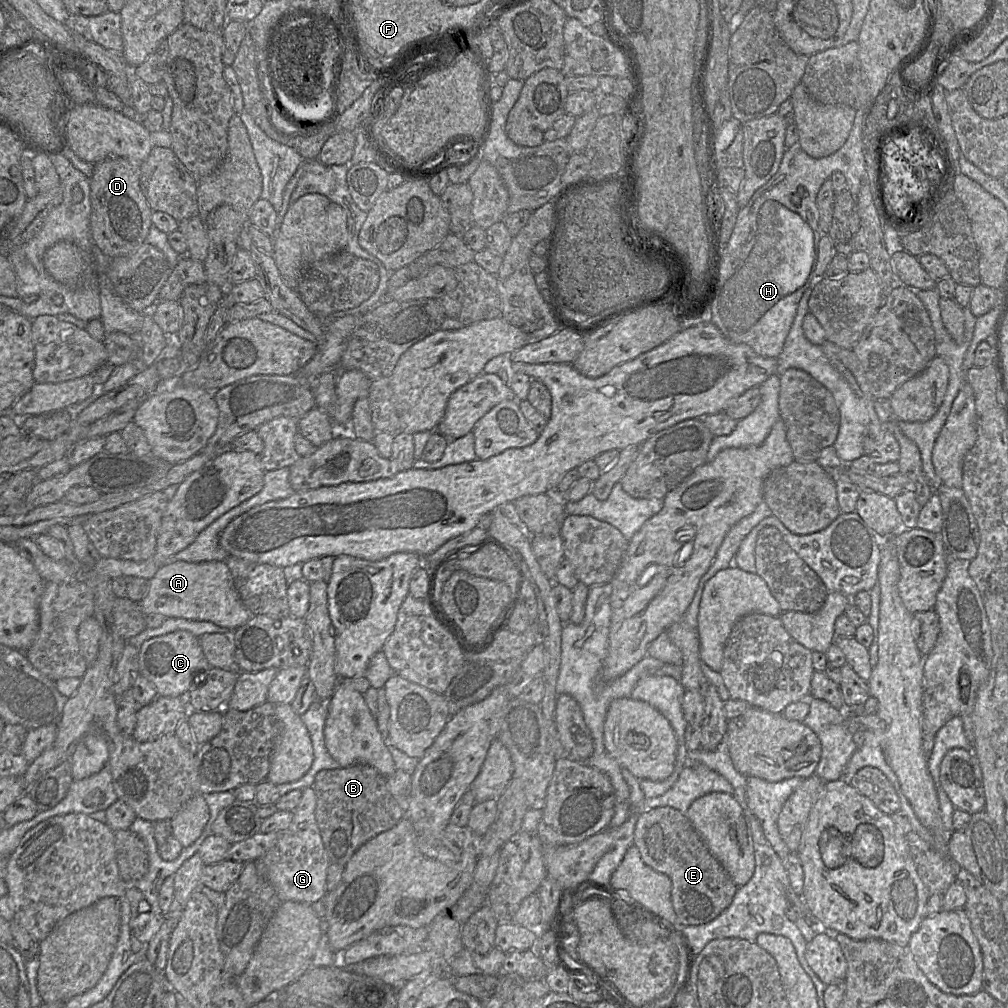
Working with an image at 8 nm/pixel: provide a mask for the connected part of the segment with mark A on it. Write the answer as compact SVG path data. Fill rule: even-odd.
M224 561L167 562L149 580L149 590L138 603L146 616L156 613L166 618L209 621L233 631L244 625L252 616L242 603L234 587L231 572Z

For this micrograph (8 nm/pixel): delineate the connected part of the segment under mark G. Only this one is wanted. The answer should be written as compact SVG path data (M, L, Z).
M313 787L302 790L298 806L293 810L290 826L278 834L278 841L255 860L258 873L275 889L281 902L295 901L312 905L326 893L327 869L330 862L315 818L316 794Z

